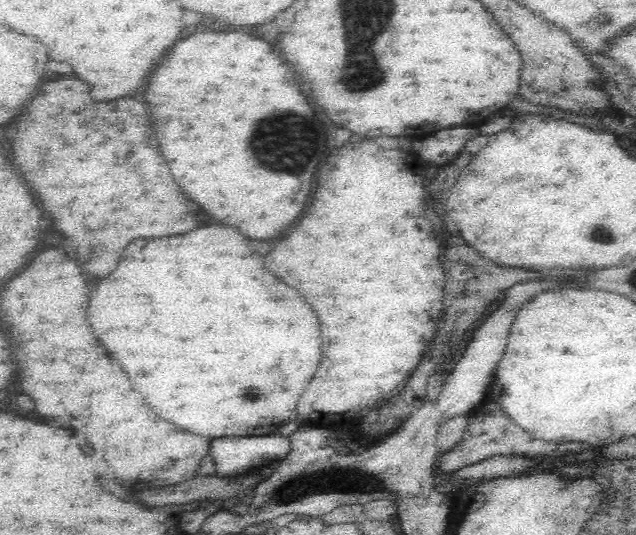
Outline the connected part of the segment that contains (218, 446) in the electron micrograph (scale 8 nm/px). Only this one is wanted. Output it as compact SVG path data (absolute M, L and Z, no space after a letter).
M279 431L275 434L267 434L263 437L221 437L211 443L211 455L213 458L215 473L219 477L238 477L253 469L265 467L267 464L277 464L284 460L291 451L288 431Z

